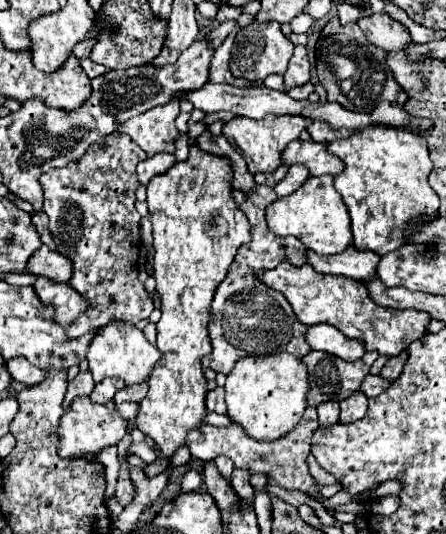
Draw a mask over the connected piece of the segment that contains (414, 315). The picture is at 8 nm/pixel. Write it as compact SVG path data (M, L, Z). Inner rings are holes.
M283 260L279 266L264 272L262 281L273 290L281 292L289 304L293 306L297 318L305 326L315 326L319 322L327 322L339 328L349 338L359 338L365 342L367 350L377 350L385 356L395 356L403 352L413 340L425 334L429 324L429 314L421 310L393 310L377 306L367 292L367 286L359 280L333 276L333 274L319 274L309 264L293 266L289 260Z

